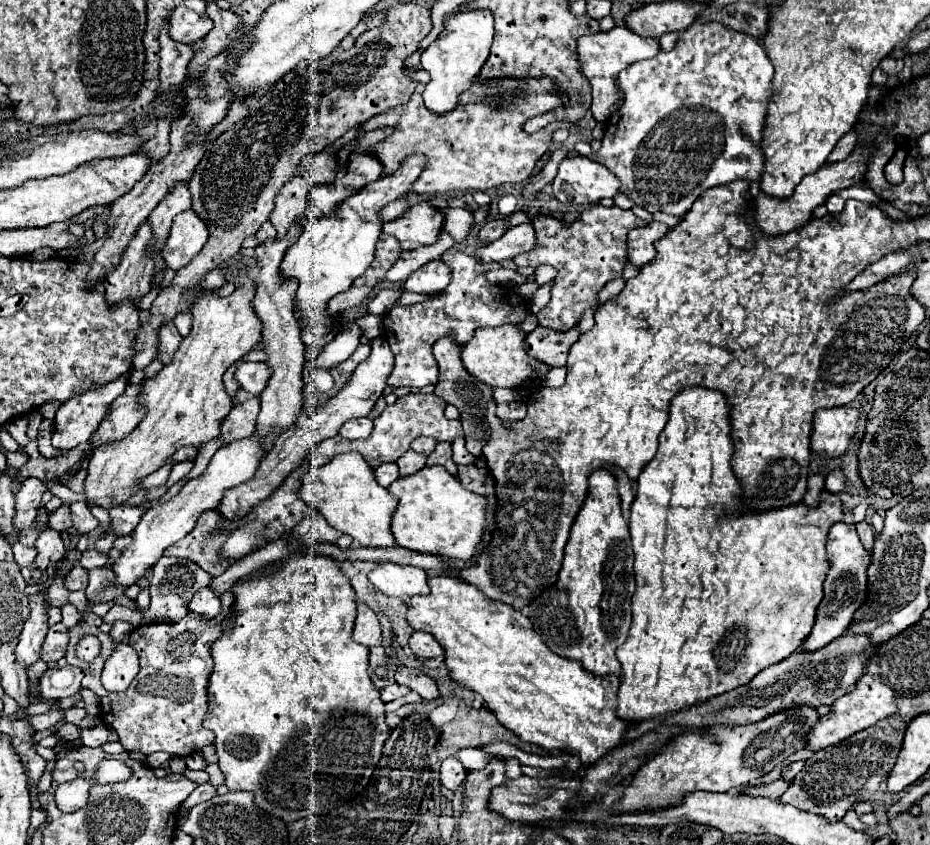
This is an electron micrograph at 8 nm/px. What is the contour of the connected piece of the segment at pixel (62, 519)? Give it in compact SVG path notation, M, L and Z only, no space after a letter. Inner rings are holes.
M62 504L55 512L49 516L50 528L58 531L64 532L68 528L73 526L70 506Z

